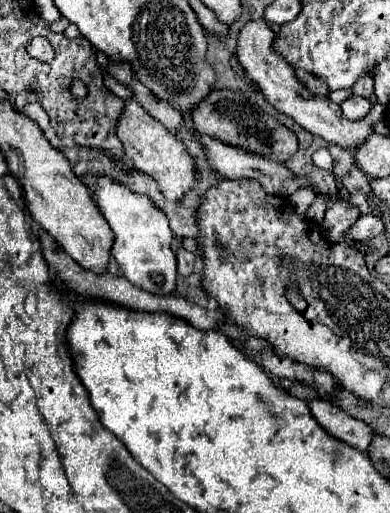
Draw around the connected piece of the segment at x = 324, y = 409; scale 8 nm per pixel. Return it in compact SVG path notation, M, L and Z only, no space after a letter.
M306 400L310 414L314 416L314 420L318 420L318 424L334 438L342 440L344 444L356 448L356 450L366 450L374 432L368 424L364 424L362 420L352 418L350 414L342 412L340 408L336 408L332 402L328 400Z

